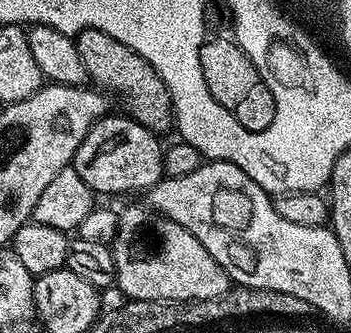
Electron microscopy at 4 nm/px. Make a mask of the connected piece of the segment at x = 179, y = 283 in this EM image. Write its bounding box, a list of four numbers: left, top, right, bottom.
[111,205,231,301]

